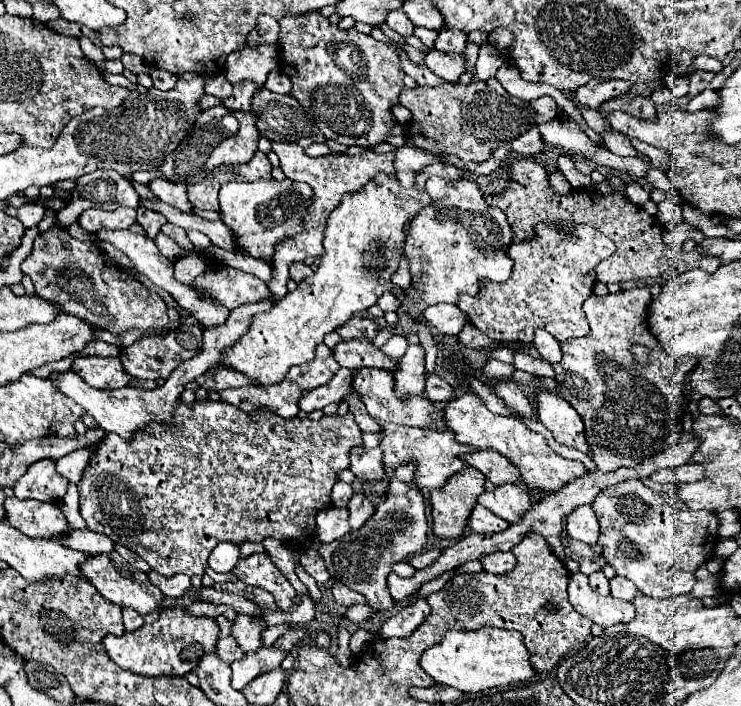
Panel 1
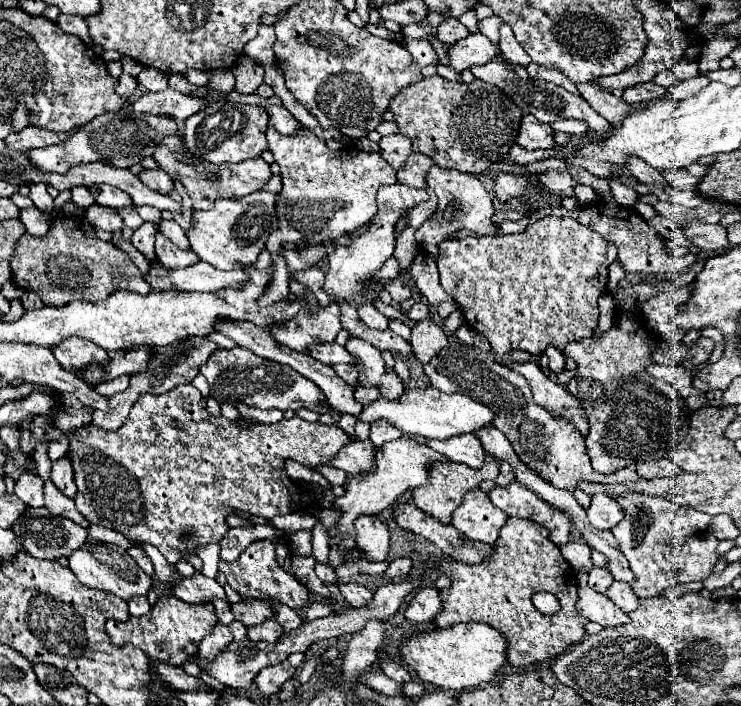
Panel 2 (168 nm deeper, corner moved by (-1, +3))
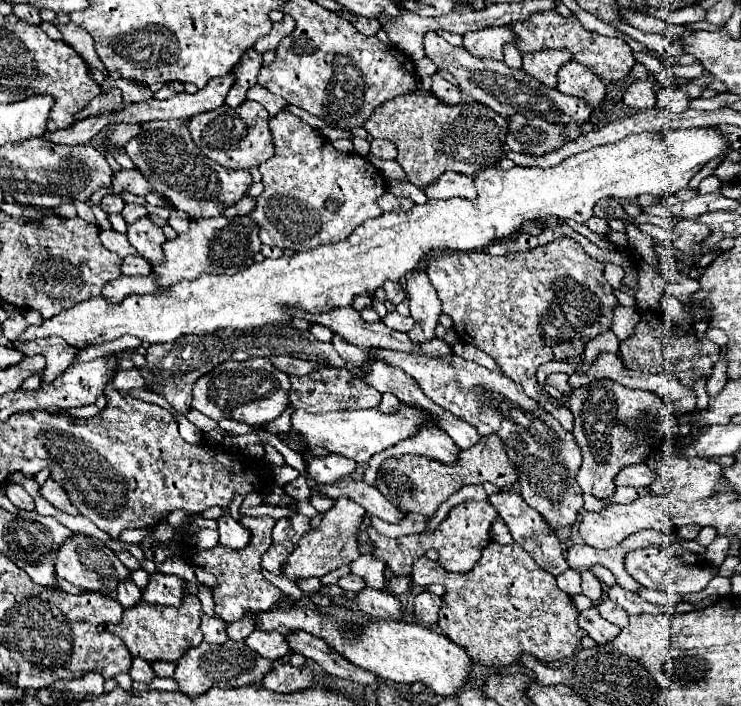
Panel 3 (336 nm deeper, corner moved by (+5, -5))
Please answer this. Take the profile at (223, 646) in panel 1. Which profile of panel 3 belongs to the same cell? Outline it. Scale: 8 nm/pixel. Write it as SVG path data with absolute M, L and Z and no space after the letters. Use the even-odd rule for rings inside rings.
M245 615L243 619L227 625L227 637L233 639L233 641L243 641L251 631L255 631L253 627L253 615Z

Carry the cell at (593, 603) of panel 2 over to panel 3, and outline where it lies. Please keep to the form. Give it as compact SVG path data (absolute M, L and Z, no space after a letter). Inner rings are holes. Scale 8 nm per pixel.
M589 607L589 609L581 611L579 617L577 617L577 623L579 623L579 627L585 629L587 635L593 637L599 645L603 645L603 643L607 643L607 641L613 641L613 639L619 635L619 631L621 631L621 629L615 627L613 623L607 623L607 621L599 615L597 607Z

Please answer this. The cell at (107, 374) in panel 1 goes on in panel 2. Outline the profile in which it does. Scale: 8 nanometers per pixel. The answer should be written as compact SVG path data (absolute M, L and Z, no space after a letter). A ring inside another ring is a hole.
M67 337L59 345L55 345L51 351L55 359L61 363L61 367L71 373L83 371L89 363L99 363L99 365L109 363L109 355L105 349L79 337Z

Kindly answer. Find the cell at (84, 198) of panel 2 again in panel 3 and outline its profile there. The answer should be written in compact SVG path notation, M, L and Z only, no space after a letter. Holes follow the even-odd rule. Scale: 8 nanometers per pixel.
M121 169L121 171L115 173L115 179L113 179L109 189L103 189L103 191L99 189L95 195L91 195L89 205L99 205L103 195L107 195L107 193L121 193L121 191L131 191L133 195L147 197L153 191L153 187L151 187L151 183L147 183L147 179L137 169L133 169L133 171Z

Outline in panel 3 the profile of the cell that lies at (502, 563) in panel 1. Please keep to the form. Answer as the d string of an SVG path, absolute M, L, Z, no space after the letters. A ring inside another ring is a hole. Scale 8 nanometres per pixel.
M351 477L343 479L339 483L331 483L331 485L319 485L319 489L331 499L345 495L345 497L357 501L359 505L363 505L369 515L375 515L387 523L401 523L407 517L405 511L399 511L391 501L383 499L381 491L375 485L367 485L367 483L355 481Z

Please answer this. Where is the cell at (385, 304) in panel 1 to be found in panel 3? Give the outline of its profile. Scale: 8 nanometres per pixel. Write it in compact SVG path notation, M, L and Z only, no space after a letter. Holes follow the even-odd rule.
M387 281L383 285L385 293L387 293L387 299L393 303L393 305L399 305L403 299L405 299L405 291L403 291L403 285L401 283L393 283L393 281Z

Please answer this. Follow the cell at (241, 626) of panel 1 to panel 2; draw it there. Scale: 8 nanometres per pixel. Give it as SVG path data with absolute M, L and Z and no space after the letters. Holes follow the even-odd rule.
M265 621L261 625L253 625L247 629L251 641L267 641L267 643L277 643L279 637L283 635L283 627L277 621Z

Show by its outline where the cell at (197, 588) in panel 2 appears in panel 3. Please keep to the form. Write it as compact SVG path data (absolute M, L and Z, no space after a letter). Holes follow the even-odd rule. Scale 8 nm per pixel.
M151 575L149 585L143 591L143 601L167 605L167 607L181 607L183 597L187 595L187 581L177 575Z

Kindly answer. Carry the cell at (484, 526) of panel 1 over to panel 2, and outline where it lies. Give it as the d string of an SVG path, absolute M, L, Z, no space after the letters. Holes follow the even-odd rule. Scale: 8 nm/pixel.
M475 487L473 491L465 493L463 503L453 511L451 525L467 541L479 541L485 545L493 545L505 521L507 521L505 511L493 507L487 493Z

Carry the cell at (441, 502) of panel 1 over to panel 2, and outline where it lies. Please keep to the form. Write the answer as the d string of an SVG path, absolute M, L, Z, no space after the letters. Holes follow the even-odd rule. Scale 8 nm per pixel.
M493 455L485 457L485 463L481 469L473 469L461 463L453 463L453 461L433 461L429 467L429 483L423 487L415 487L413 489L413 501L415 505L425 511L427 515L437 517L441 523L449 523L451 513L461 505L463 495L473 489L479 487L481 481L485 479L495 479L499 475L499 461Z

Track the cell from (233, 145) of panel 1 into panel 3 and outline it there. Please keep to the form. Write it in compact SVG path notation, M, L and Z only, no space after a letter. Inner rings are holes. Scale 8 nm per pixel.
M245 101L237 109L221 105L211 113L193 115L187 127L195 147L199 147L203 155L207 155L211 161L227 169L251 169L261 165L273 155L271 133L269 133L269 113L257 101Z

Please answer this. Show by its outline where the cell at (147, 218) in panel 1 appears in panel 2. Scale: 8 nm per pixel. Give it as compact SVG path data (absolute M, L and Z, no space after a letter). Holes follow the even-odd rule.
M143 223L143 225L135 231L135 235L131 237L133 247L135 247L139 253L143 253L149 263L153 263L153 259L155 259L155 249L153 249L155 239L153 239L153 235L155 235L155 225L153 225L153 223Z

